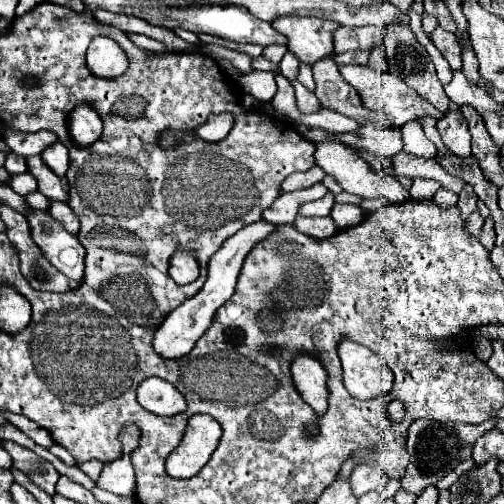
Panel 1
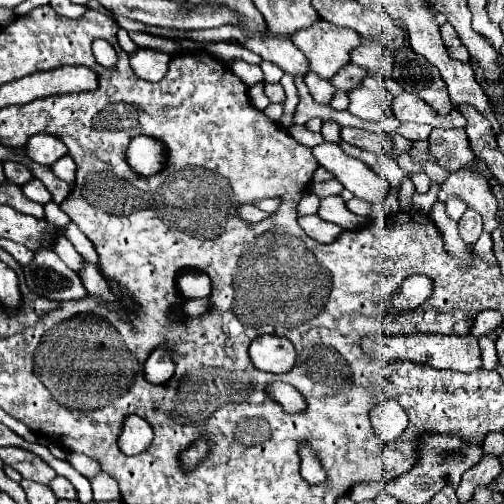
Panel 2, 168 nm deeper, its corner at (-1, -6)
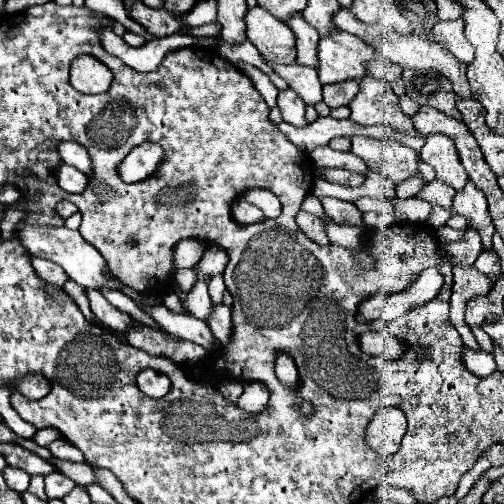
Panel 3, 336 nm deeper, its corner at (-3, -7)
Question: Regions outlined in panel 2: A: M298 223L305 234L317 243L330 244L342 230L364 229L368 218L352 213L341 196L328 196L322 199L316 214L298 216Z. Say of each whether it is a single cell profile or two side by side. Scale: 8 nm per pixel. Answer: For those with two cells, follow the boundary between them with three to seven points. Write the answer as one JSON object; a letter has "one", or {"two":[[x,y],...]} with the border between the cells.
{"A":{"two":[[317,212],[321,218],[334,222],[341,230]]}}

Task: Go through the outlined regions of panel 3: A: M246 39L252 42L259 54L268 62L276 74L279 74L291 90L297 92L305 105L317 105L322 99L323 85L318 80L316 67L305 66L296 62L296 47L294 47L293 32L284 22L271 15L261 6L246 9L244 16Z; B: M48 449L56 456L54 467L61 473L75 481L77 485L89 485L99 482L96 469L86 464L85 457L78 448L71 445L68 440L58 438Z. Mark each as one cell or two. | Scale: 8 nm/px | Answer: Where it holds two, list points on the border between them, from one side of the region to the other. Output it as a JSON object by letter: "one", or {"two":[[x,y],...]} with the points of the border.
{"A":{"two":[[267,61],[275,61],[277,63],[295,61]]},"B":{"two":[[56,459],[71,461],[85,463]]}}

